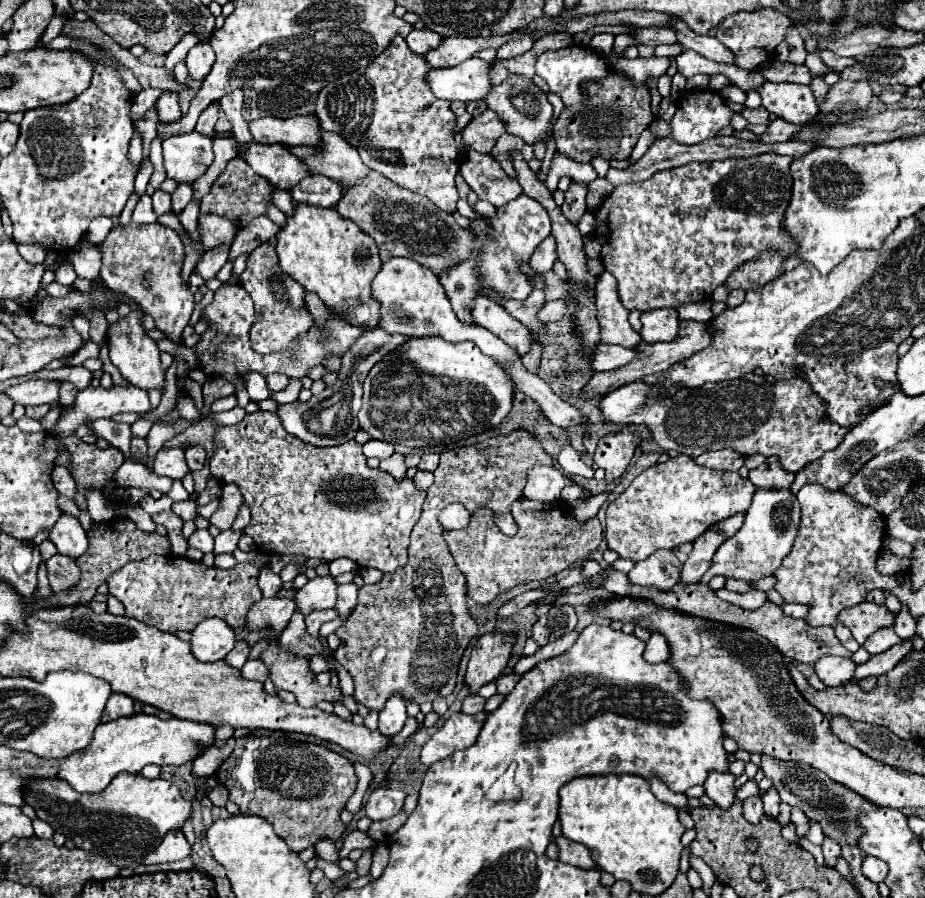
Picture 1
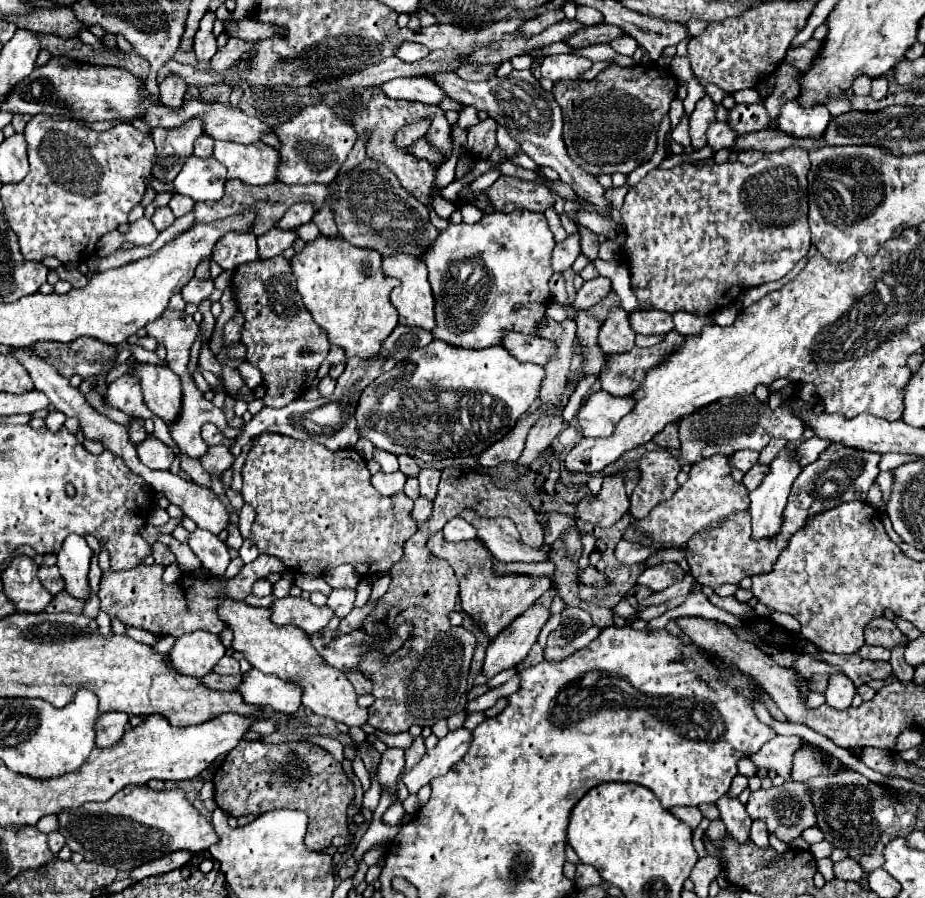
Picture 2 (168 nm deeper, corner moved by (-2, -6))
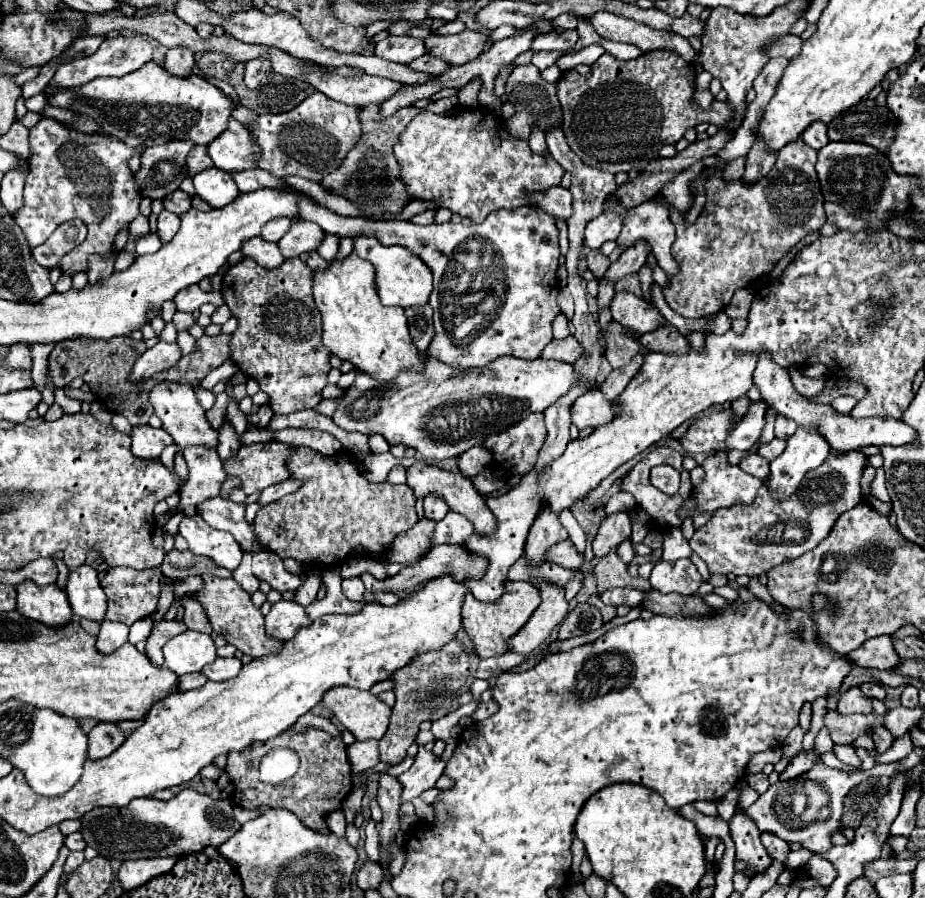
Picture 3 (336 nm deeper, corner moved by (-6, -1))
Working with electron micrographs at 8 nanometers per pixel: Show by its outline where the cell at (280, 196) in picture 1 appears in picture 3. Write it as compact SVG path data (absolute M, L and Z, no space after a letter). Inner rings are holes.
M325 233L325 239L321 241L321 247L317 249L317 253L323 257L323 259L333 259L337 255L337 249L339 249L339 237L335 235L329 235Z

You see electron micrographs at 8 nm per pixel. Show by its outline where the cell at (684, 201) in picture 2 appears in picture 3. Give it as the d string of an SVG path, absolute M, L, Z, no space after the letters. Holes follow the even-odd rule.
M797 139L779 151L769 175L761 177L757 183L745 183L743 179L729 183L723 179L721 169L713 173L703 169L691 183L695 197L695 185L701 179L707 197L695 223L687 223L687 213L679 213L671 207L661 193L651 199L669 207L671 223L677 229L671 253L679 265L679 273L667 275L669 285L663 287L665 301L675 313L683 317L707 317L723 311L737 289L767 275L791 247L823 227L825 211L815 163L817 151L803 139Z

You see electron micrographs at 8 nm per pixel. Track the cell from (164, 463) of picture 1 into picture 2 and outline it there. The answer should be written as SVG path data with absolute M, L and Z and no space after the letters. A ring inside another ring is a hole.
M147 436L141 444L135 446L137 448L137 456L139 460L153 468L153 470L169 470L171 462L173 462L173 452L169 446L165 446L161 440L157 440L155 436Z

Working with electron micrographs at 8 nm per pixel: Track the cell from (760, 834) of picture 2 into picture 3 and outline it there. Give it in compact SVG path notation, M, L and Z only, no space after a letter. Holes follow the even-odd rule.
M761 833L761 843L765 845L765 849L769 851L769 855L781 863L785 863L787 851L789 851L789 843L785 843L783 839L777 839L777 835L769 835L769 833Z

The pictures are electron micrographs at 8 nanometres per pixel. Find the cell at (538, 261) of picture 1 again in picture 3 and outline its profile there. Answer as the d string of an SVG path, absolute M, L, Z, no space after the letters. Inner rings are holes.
M599 215L587 223L583 245L589 249L599 249L605 241L617 239L621 231L621 219L617 215Z

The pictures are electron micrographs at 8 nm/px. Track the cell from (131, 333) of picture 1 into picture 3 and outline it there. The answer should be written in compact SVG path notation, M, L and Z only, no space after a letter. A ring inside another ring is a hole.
M157 383L149 393L149 403L155 409L155 415L163 421L163 429L173 437L179 447L207 445L217 447L217 431L207 423L205 409L199 405L195 391L183 383Z

